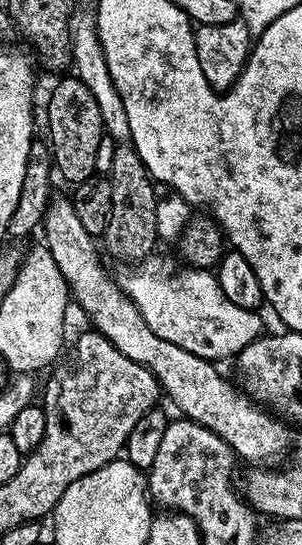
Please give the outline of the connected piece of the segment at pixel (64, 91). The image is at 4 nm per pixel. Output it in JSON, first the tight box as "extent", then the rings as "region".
{"extent":[46,77,104,185],"region":[[[77,77],[62,79],[50,91],[50,100],[46,103],[46,123],[50,126],[50,147],[54,150],[54,163],[58,171],[70,182],[70,185],[83,183],[86,179],[95,178],[98,167],[98,150],[104,140],[104,124],[100,117],[100,105],[96,105],[96,97]]]}

